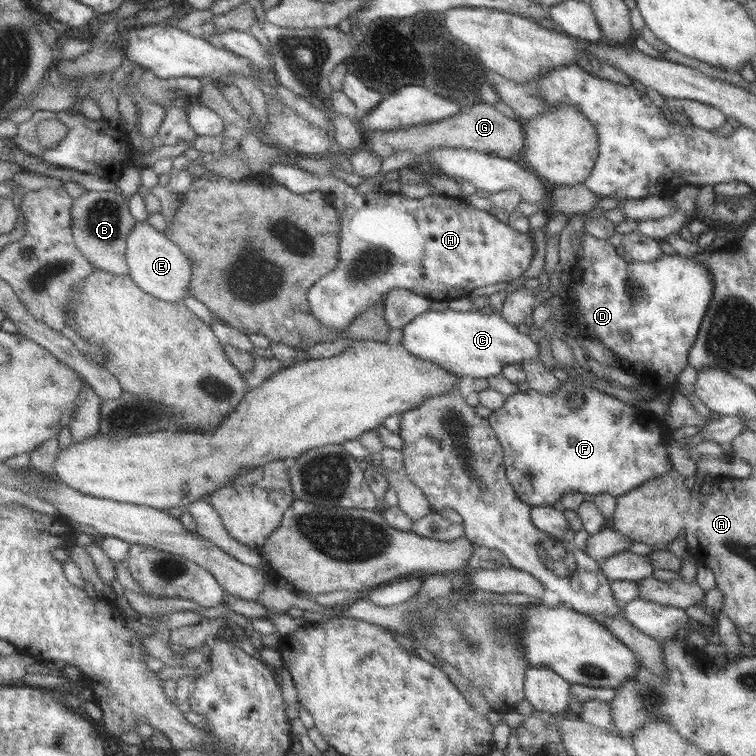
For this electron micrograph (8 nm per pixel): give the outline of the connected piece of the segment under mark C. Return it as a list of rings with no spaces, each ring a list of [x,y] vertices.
[[[430,310],[422,314],[415,322],[404,329],[403,346],[414,355],[426,361],[432,361],[442,368],[458,374],[459,376],[472,376],[476,378],[489,379],[491,376],[503,374],[504,367],[508,364],[522,365],[528,360],[540,360],[540,351],[536,339],[520,333],[516,325],[504,319],[504,315],[494,312],[491,315],[482,312],[469,311],[459,312],[456,310]]]

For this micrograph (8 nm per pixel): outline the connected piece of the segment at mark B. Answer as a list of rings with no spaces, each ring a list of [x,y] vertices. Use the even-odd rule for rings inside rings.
[[[89,190],[84,196],[75,199],[73,208],[73,229],[80,250],[84,251],[96,267],[112,272],[116,276],[131,274],[127,257],[129,236],[138,220],[130,212],[130,201],[126,202],[123,192]]]

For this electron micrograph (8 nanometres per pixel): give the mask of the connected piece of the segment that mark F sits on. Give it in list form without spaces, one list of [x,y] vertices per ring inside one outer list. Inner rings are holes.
[[[574,376],[571,381],[562,381],[553,393],[541,393],[534,389],[517,392],[507,397],[504,408],[497,411],[492,413],[490,420],[505,448],[508,476],[520,498],[532,507],[553,506],[567,492],[604,493],[619,497],[673,468],[663,445],[665,436],[671,432],[659,416],[588,387]],[[574,392],[583,394],[583,405],[576,409],[571,406],[571,394]]]

